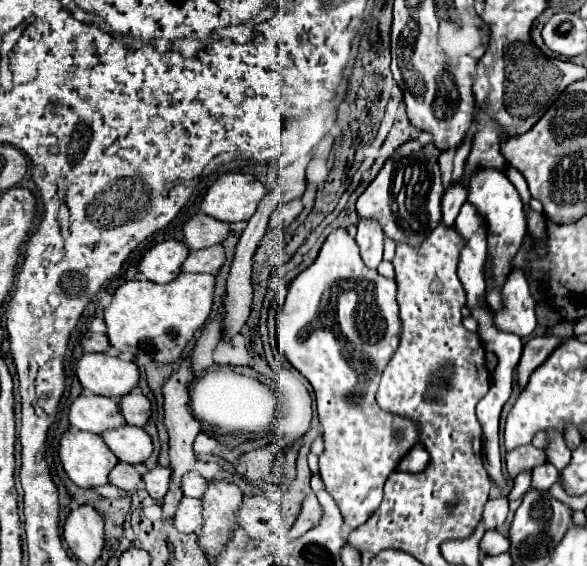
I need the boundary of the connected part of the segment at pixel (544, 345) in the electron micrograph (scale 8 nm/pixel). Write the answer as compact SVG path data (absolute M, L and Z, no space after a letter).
M540 336L540 338L528 340L524 344L524 352L522 352L522 358L520 358L520 364L518 364L518 386L520 386L520 390L526 388L530 374L552 354L552 350L560 342L562 340L560 338L554 338L554 336L552 338Z

